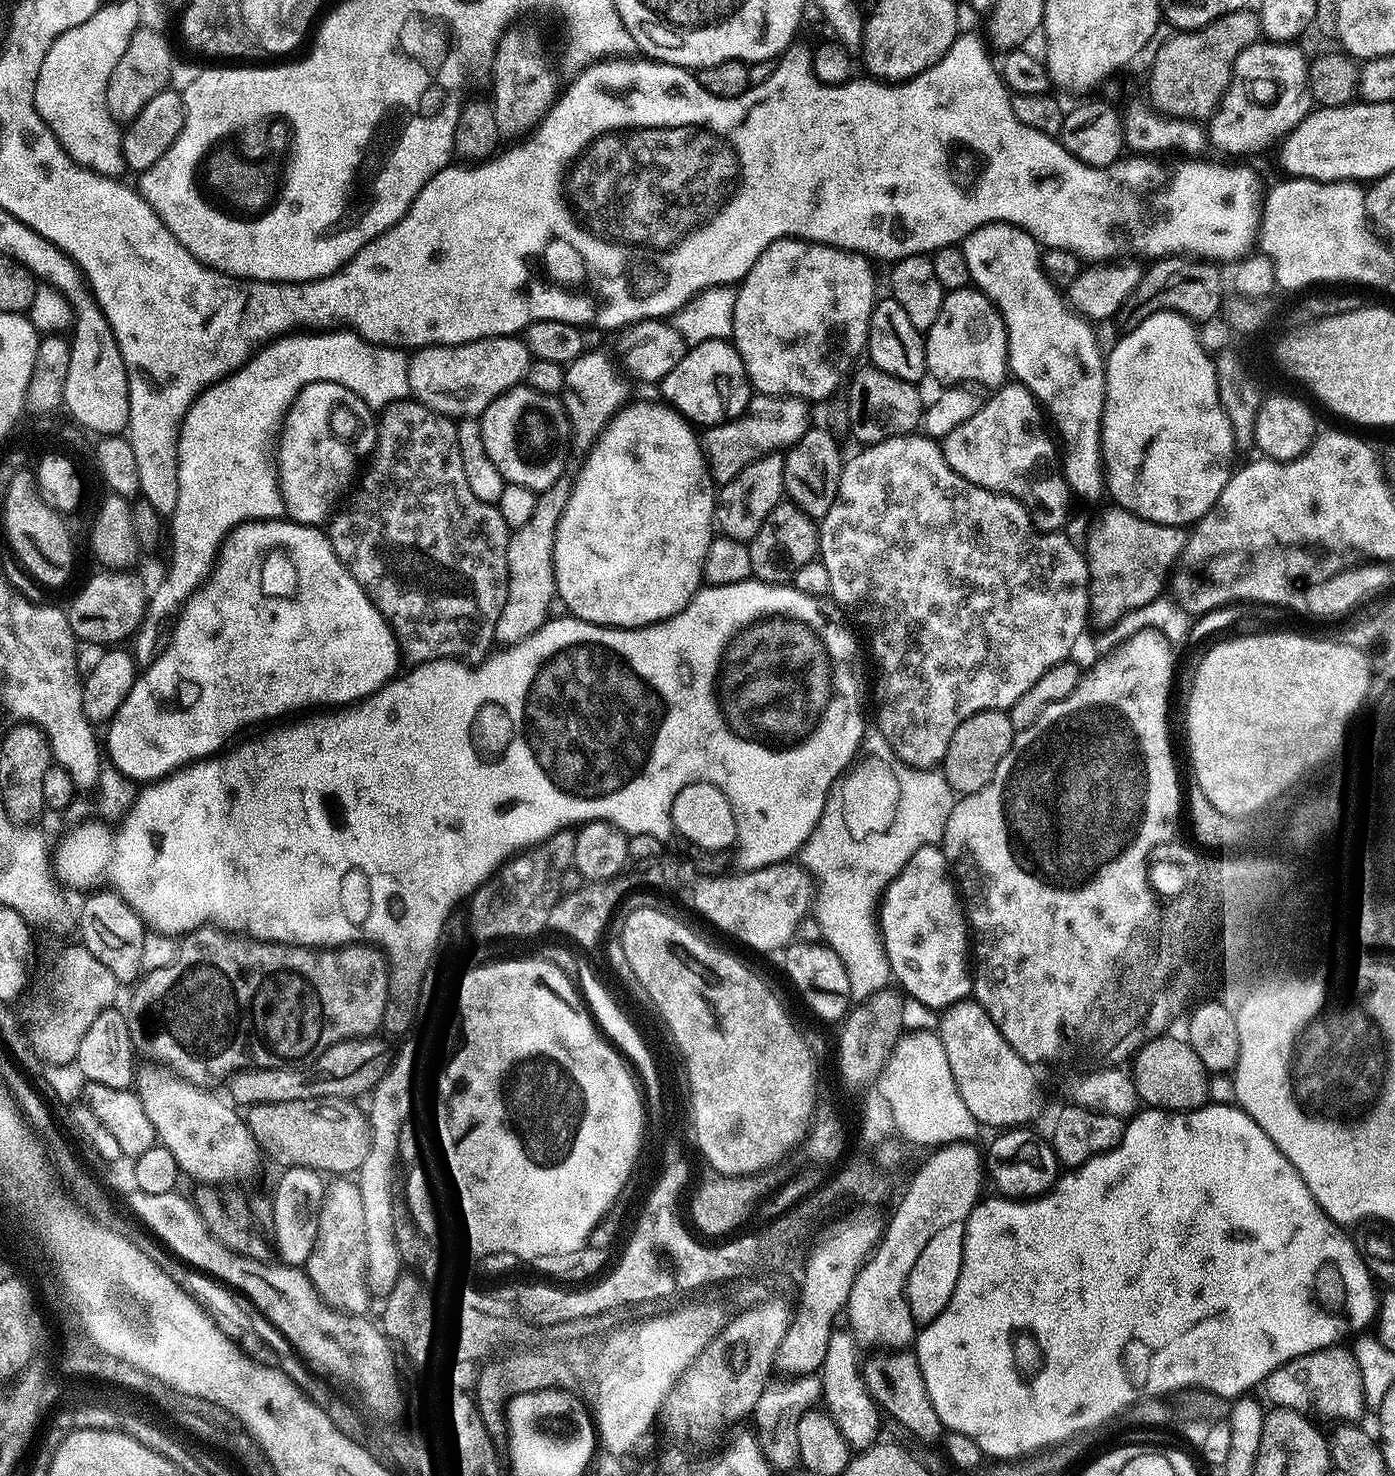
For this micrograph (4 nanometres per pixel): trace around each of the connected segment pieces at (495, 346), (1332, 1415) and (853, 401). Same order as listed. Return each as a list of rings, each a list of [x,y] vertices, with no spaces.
[[[491,336],[488,340],[475,340],[469,344],[433,344],[430,348],[417,348],[411,353],[408,391],[411,399],[449,418],[478,418],[494,398],[517,387],[527,377],[529,367],[528,345],[516,336]]]
[[[1344,1347],[1323,1348],[1278,1366],[1264,1381],[1262,1391],[1272,1399],[1275,1407],[1289,1408],[1317,1421],[1359,1421],[1366,1406],[1362,1374],[1355,1351],[1351,1347]]]
[[[871,366],[857,367],[847,381],[846,399],[848,401],[847,431],[857,440],[857,445],[867,446],[889,440],[895,436],[906,436],[915,433],[922,424],[922,413],[925,401],[920,401],[920,392],[911,380],[894,378],[886,370]]]

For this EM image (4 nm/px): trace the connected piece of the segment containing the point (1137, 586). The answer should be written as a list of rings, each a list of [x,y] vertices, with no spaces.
[[[1111,506],[1112,508],[1106,509],[1092,524],[1092,528],[1088,532],[1086,538],[1086,546],[1083,545],[1083,552],[1085,554],[1085,560],[1088,566],[1088,607],[1089,607],[1089,621],[1092,624],[1098,626],[1097,629],[1105,630],[1109,627],[1113,627],[1121,617],[1126,613],[1147,605],[1151,601],[1157,599],[1163,592],[1162,586],[1166,584],[1167,576],[1173,569],[1173,566],[1179,561],[1181,550],[1185,548],[1185,542],[1187,540],[1187,531],[1181,525],[1172,524],[1160,524],[1150,522],[1149,520],[1142,519],[1141,516],[1133,514],[1133,512],[1127,511],[1126,509],[1119,506]]]

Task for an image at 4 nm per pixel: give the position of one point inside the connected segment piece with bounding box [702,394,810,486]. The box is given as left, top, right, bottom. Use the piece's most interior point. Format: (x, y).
(768, 424)

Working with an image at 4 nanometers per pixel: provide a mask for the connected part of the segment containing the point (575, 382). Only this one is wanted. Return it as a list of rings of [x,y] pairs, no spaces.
[[[586,350],[579,358],[564,368],[562,399],[568,415],[570,440],[573,445],[591,446],[600,437],[601,430],[624,407],[629,396],[623,379],[625,380],[625,377],[617,370],[613,359],[611,362],[604,352]]]

